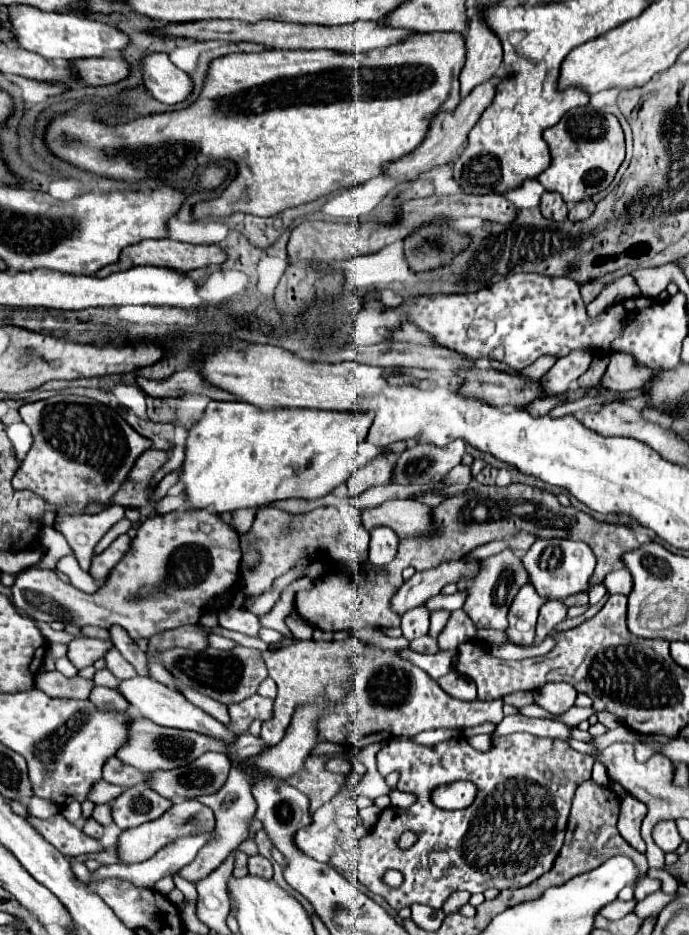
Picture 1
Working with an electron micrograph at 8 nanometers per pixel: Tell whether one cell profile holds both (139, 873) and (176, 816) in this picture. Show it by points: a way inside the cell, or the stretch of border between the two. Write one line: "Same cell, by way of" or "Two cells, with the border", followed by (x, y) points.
Two cells, with the border (121, 863), (135, 864), (145, 862), (153, 858), (153, 855), (156, 855), (164, 846), (175, 842), (182, 836), (211, 832), (214, 829)

